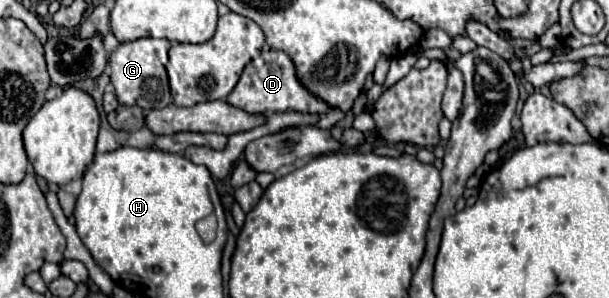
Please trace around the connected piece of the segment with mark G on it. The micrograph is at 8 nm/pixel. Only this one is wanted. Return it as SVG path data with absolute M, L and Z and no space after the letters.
M135 39L129 43L121 43L109 59L111 65L111 83L115 87L117 101L121 105L139 105L145 111L151 109L163 109L171 103L171 93L169 93L169 81L167 81L167 71L165 64L168 62L168 52L170 42L166 39Z

